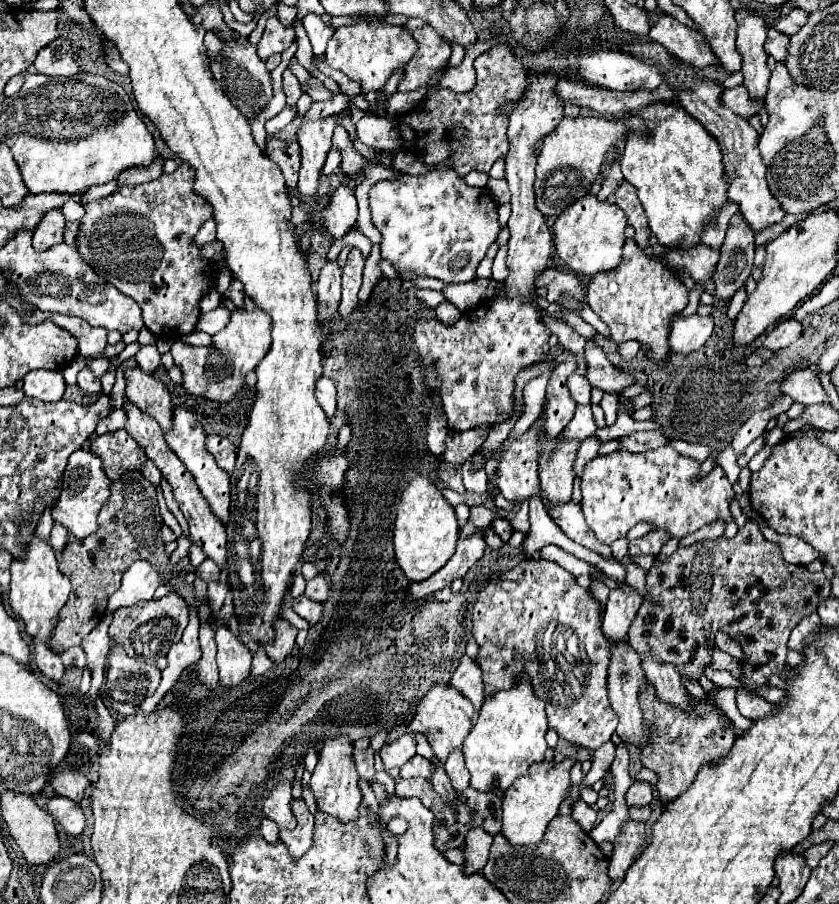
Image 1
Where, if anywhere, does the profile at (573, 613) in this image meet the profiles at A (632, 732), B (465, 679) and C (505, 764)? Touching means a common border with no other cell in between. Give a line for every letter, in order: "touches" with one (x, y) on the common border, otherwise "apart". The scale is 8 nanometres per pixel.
A: touches (607, 689)
B: touches (481, 677)
C: touches (532, 690)

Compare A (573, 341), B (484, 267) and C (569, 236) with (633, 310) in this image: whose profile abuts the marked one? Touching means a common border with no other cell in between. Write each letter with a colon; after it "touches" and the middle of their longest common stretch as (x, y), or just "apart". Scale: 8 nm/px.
A: apart
B: apart
C: touches (616, 265)

